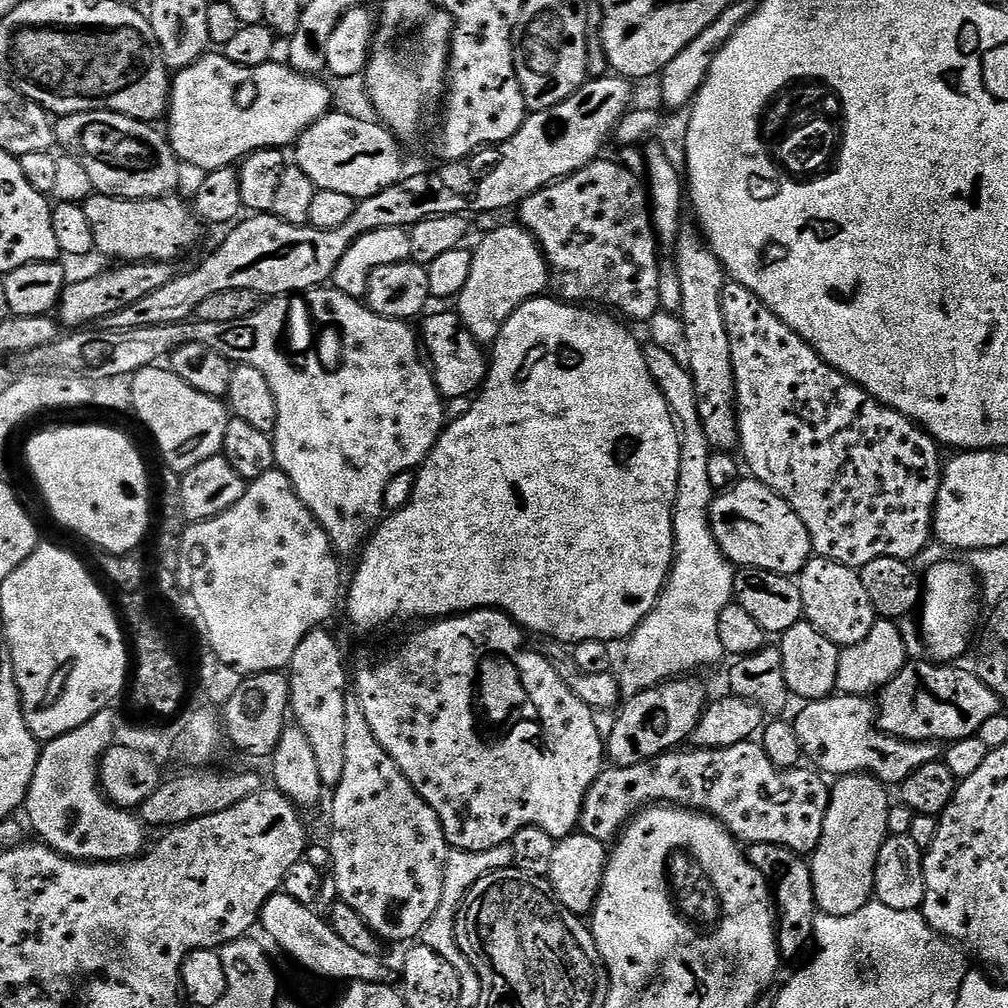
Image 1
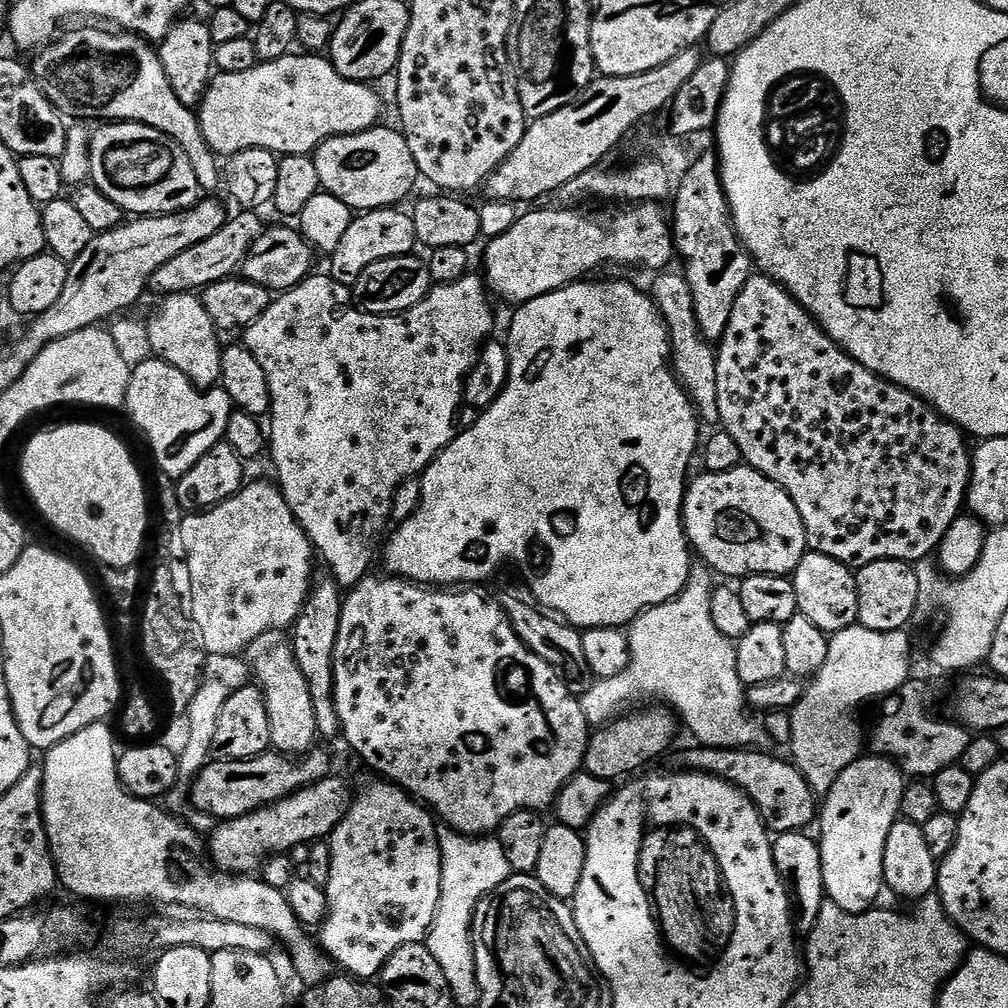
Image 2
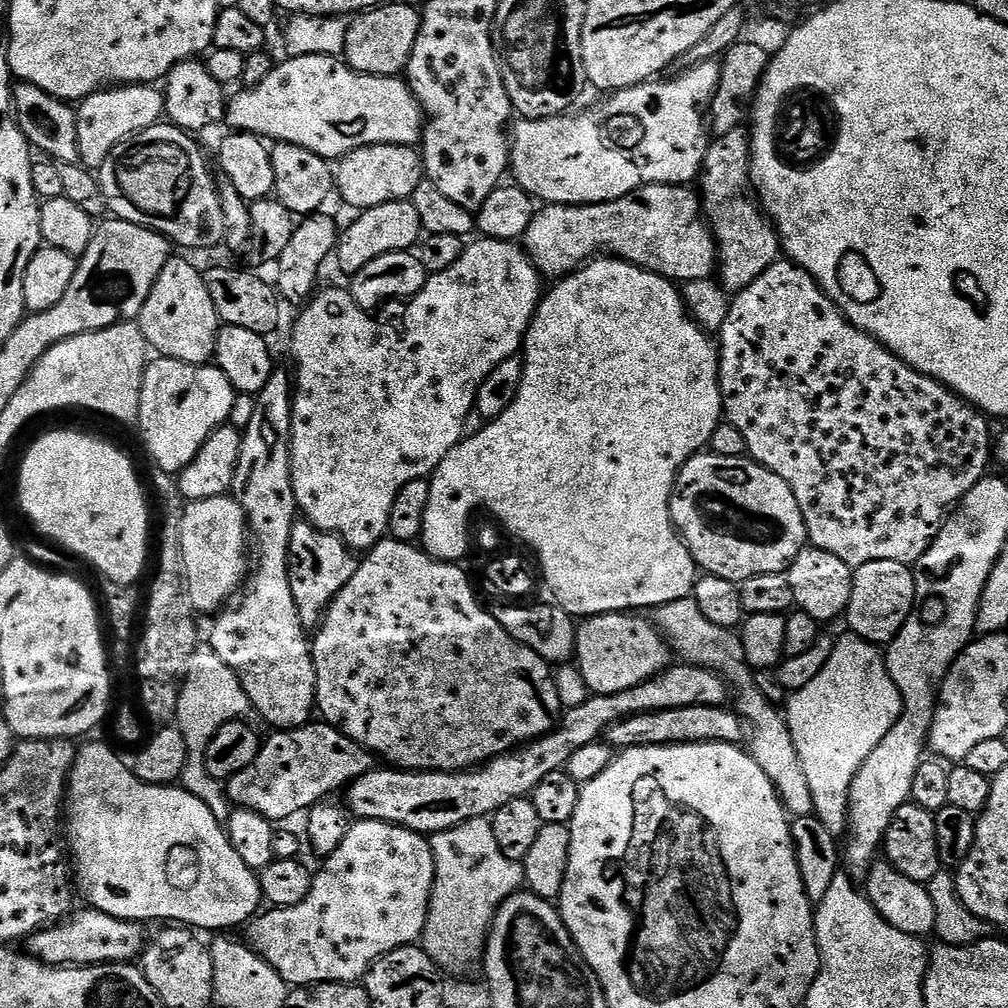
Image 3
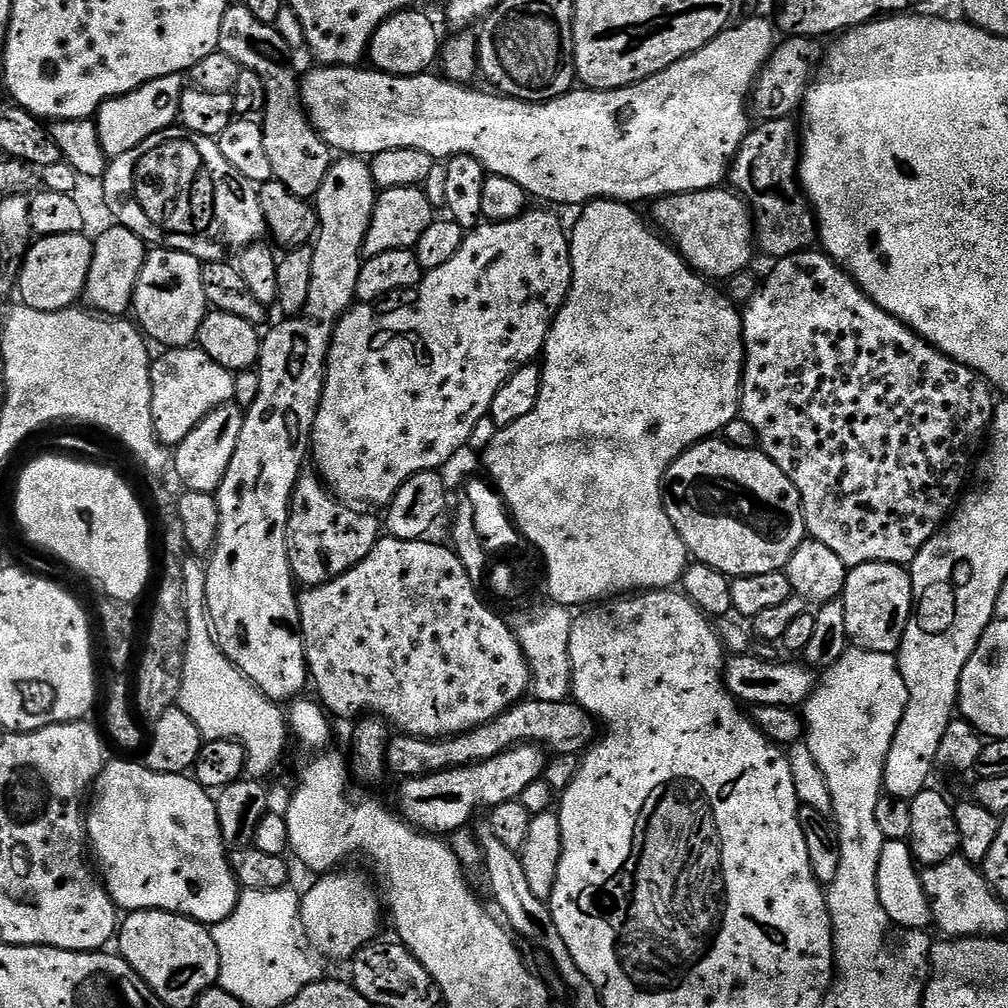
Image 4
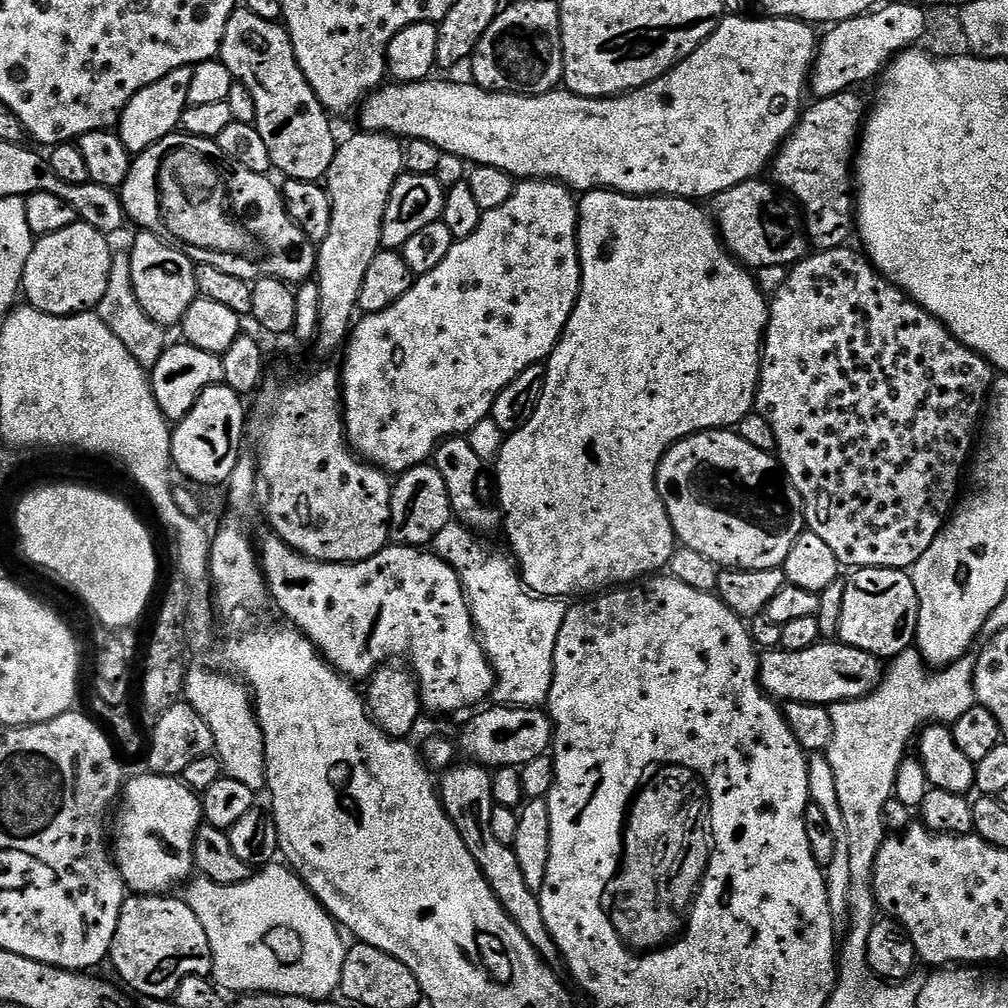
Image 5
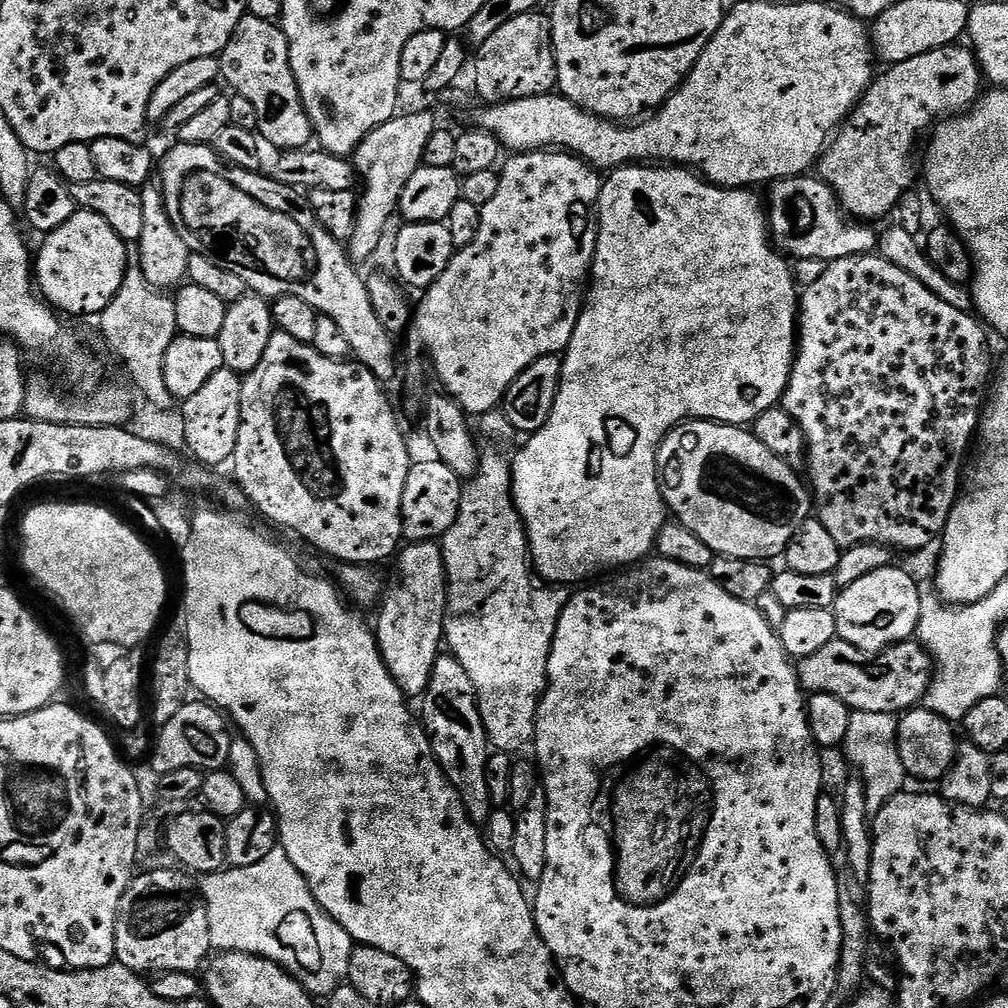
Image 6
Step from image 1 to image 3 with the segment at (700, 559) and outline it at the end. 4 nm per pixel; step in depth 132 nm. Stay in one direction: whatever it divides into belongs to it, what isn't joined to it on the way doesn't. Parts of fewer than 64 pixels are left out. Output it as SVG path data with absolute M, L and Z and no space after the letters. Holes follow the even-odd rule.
M691 598L663 604L655 609L654 623L660 629L665 641L680 655L681 661L694 664L698 668L709 668L718 672L729 685L740 687L740 697L734 703L735 711L747 721L750 729L750 751L758 766L765 770L774 782L785 811L791 817L808 816L813 813L813 799L802 762L798 762L798 752L790 734L785 713L777 705L768 701L767 695L752 681L753 673L748 667L746 650L742 650L739 635L731 628L714 626L698 610L698 602ZM676 647L676 648L675 648ZM752 675L752 676L751 676ZM752 744L752 745L751 745Z

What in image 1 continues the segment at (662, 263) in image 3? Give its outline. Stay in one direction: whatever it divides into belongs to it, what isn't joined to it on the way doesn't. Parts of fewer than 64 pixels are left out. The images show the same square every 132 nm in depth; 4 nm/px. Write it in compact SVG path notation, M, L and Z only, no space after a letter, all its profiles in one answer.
M515 223L497 226L480 236L480 245L472 252L470 278L454 301L454 311L476 343L496 343L502 326L526 302L543 297L550 288L548 263L544 252L527 230Z

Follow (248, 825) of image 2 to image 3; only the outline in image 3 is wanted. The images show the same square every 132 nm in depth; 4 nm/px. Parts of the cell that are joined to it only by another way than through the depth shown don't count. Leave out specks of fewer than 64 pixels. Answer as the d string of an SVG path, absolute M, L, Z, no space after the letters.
M687 662L677 663L675 666L666 668L659 676L634 686L630 690L624 690L618 694L606 694L598 696L589 695L582 706L574 706L563 713L557 727L521 747L519 750L504 752L500 756L494 756L487 764L479 765L471 770L458 772L414 772L403 768L391 766L377 766L372 771L362 774L352 781L346 789L346 807L356 820L377 820L387 824L397 824L406 830L421 832L423 836L432 837L436 832L445 832L454 826L458 826L467 820L491 817L497 808L506 806L519 796L528 796L536 789L538 782L546 778L546 774L559 772L567 765L568 760L576 751L582 750L582 746L590 746L597 743L603 737L606 729L614 722L622 718L630 718L634 714L646 714L658 710L674 710L682 706L714 706L721 707L730 691L727 680L718 672L712 672L709 668L698 668Z

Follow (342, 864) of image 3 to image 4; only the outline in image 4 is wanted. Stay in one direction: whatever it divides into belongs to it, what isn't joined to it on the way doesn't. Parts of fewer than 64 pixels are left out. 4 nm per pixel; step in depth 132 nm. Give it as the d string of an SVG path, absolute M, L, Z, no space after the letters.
M333 870L321 875L317 879L320 881L308 893L305 891L300 897L300 927L304 930L304 939L310 945L311 951L325 961L351 961L352 957L357 956L366 945L377 939L376 931L380 928L382 904L378 899L377 889L373 885L373 889L368 885L366 877L359 876L356 872L344 871Z

